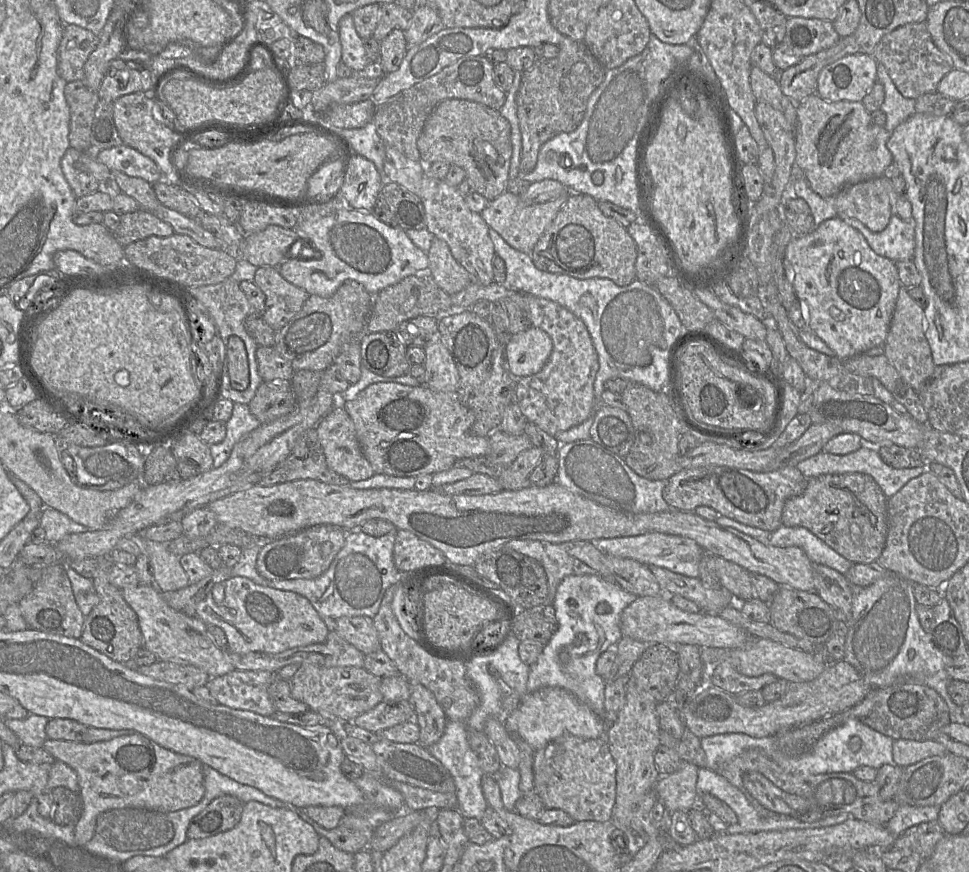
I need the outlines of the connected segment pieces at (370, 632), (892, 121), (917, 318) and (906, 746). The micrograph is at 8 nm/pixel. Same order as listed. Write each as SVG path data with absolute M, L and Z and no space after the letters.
M365 616L340 617L336 620L324 618L324 622L330 631L336 631L344 640L364 655L381 649L378 632L371 618Z
M881 63L877 65L877 81L885 90L884 102L881 110L886 115L886 125L884 126L890 133L916 113L916 100L904 97L896 88L887 69Z
M901 286L884 343L884 355L900 376L916 391L920 391L935 369L930 346L925 337L924 309Z
M898 739L893 744L894 762L905 768L932 756L943 756L948 752L943 744L934 740L915 741Z

